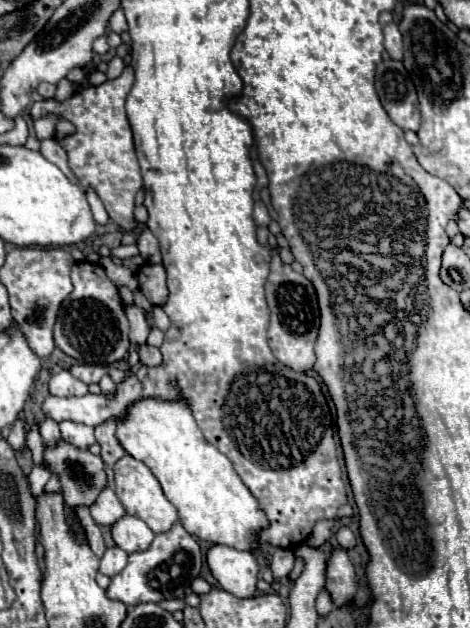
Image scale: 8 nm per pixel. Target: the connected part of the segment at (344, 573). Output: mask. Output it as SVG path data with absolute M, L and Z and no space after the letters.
M332 548L326 562L326 590L336 606L346 604L356 594L354 566L344 548Z

